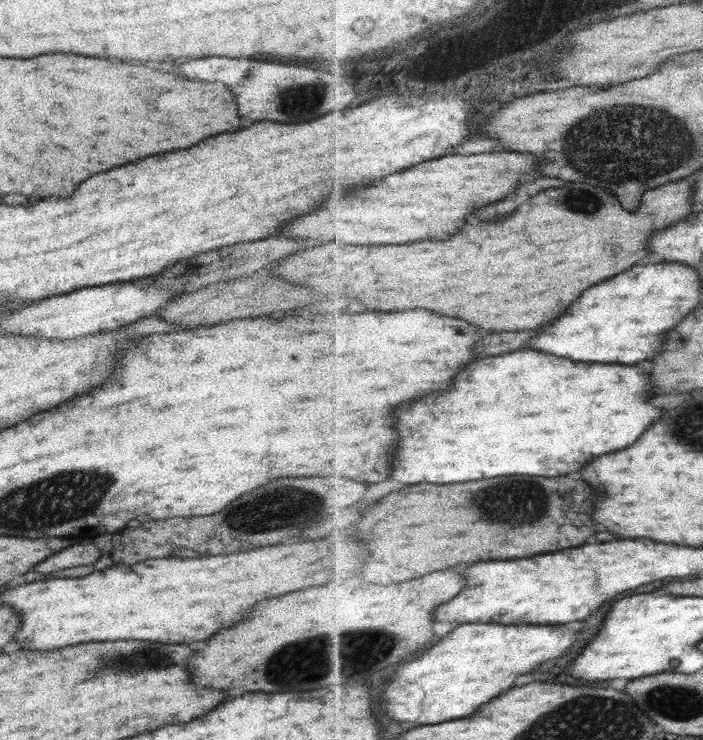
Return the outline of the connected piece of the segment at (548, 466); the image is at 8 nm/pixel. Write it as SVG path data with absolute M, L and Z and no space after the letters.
M531 348L481 358L463 370L447 394L405 404L395 412L403 440L399 442L393 478L405 484L459 484L513 474L565 476L581 470L595 456L625 450L635 444L641 434L667 412L665 408L653 408L651 398L651 374L635 366L583 364Z

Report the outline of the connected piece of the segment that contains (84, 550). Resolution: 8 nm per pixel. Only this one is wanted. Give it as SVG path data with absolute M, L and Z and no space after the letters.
M93 543L89 544L74 544L67 546L65 550L49 556L47 560L35 564L35 572L41 574L49 574L55 570L63 570L63 568L73 568L73 566L85 566L93 564L99 559L102 553Z

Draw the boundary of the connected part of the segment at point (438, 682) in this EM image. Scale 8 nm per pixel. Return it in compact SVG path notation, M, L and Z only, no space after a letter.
M462 624L419 660L405 664L393 676L383 698L385 708L397 722L441 724L477 712L477 706L513 688L517 676L529 674L541 664L565 656L579 632L563 626L503 626L503 624Z

